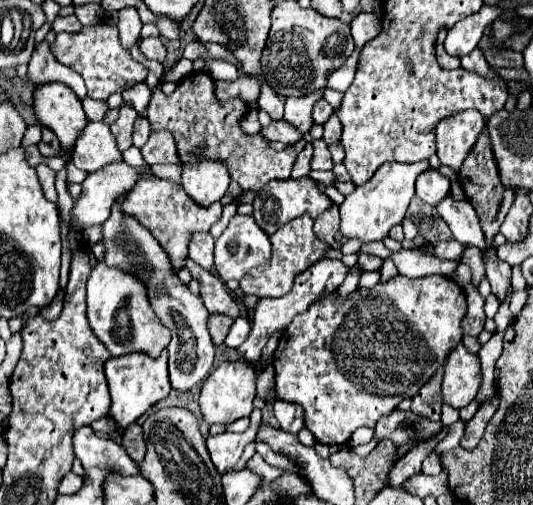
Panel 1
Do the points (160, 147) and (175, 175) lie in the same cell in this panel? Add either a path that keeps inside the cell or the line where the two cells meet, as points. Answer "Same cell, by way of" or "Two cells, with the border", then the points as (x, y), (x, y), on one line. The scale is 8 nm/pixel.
Two cells, with the border (150, 166), (154, 164), (163, 163), (181, 164)

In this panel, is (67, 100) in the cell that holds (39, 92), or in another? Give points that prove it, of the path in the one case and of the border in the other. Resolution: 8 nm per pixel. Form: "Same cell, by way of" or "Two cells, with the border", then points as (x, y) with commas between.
Same cell, by way of (65, 102)

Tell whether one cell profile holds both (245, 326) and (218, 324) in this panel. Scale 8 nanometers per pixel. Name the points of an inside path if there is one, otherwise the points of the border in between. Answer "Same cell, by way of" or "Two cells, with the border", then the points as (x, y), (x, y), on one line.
Two cells, with the border (224, 347), (225, 339), (227, 338), (229, 329), (231, 328), (231, 325), (234, 323), (234, 320)

